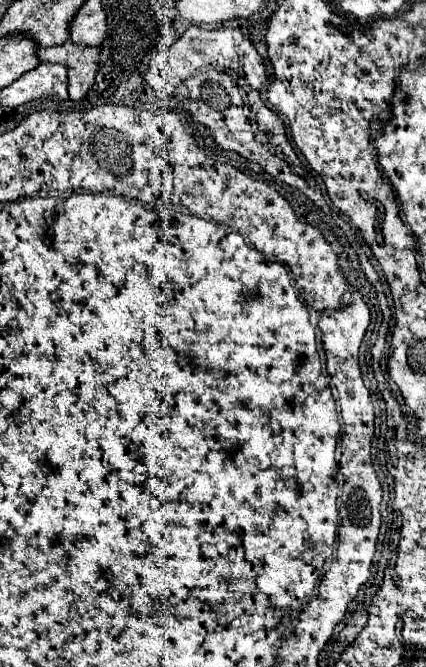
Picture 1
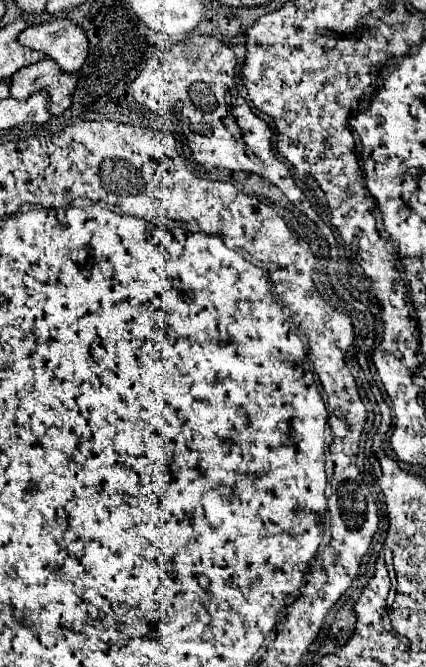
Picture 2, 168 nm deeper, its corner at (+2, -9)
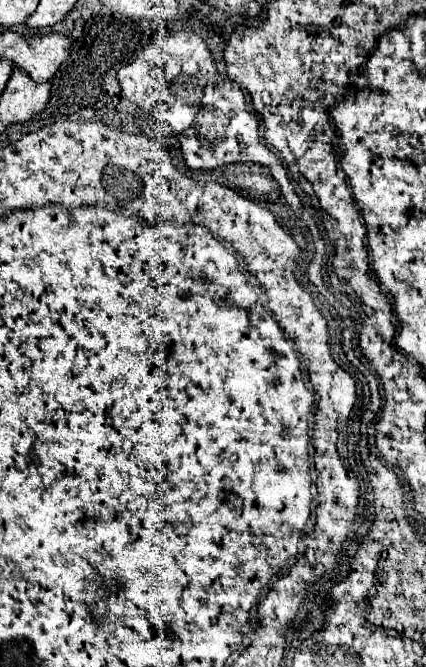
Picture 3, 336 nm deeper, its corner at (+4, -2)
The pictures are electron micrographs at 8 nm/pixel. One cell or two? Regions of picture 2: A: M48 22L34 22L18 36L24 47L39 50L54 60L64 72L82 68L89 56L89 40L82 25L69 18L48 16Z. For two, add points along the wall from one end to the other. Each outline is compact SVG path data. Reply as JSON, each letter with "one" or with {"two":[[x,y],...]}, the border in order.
{"A":"one"}

